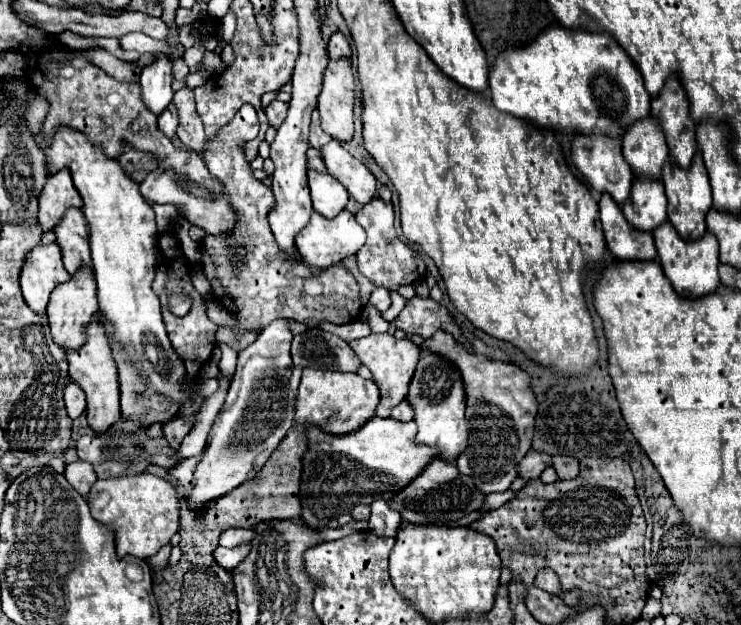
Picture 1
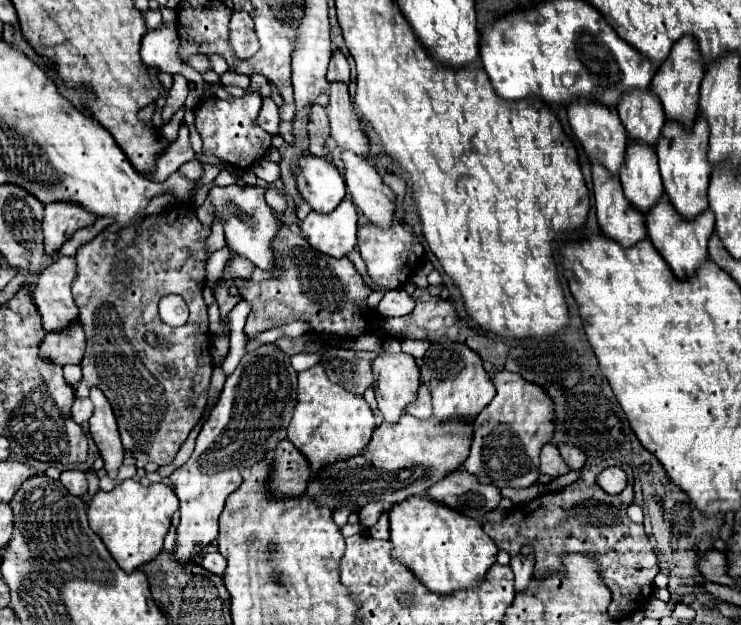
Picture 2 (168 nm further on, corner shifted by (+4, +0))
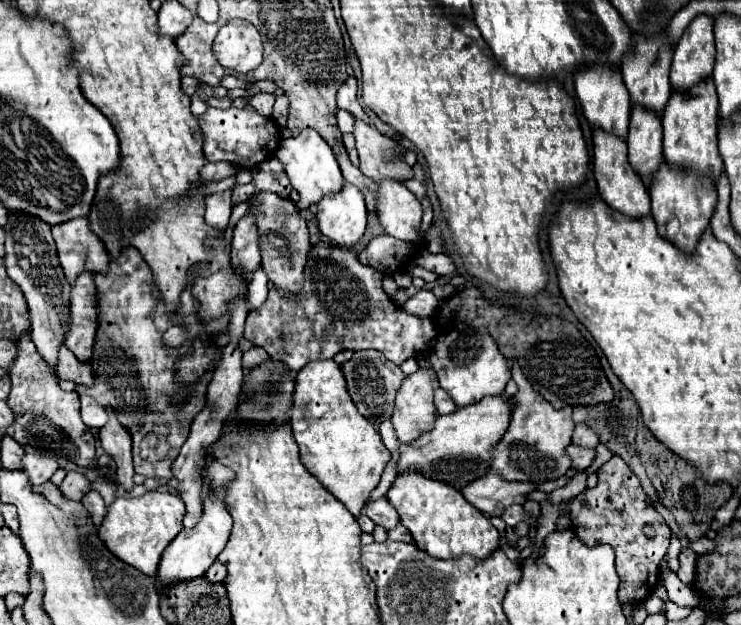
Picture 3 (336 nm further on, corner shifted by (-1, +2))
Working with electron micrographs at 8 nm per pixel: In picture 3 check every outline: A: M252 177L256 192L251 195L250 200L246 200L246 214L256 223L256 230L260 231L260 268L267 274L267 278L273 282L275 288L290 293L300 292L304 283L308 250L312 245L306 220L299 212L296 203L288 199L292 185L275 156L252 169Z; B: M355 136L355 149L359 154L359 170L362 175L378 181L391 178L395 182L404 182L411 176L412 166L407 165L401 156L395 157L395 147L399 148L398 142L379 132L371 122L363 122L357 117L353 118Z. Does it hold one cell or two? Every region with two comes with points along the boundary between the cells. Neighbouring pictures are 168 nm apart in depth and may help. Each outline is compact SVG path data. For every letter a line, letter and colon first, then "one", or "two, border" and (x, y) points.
A: two, border (256, 192), (263, 189), (271, 190), (287, 198)
B: one

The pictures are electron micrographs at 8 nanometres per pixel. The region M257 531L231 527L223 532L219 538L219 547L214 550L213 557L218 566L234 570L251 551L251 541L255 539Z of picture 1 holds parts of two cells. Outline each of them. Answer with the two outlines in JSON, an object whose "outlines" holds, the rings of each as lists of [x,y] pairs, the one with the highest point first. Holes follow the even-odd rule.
{"outlines":[[[[231,527],[223,532],[219,538],[219,545],[232,549],[232,547],[237,547],[237,545],[242,545],[242,543],[251,542],[255,539],[256,535],[258,534],[254,528],[243,529],[241,527]]],[[[251,542],[242,543],[242,545],[237,545],[237,547],[232,547],[232,549],[219,545],[214,550],[213,557],[216,563],[218,563],[218,566],[224,569],[234,570],[239,563],[245,560],[245,557],[248,556],[250,551]]]]}

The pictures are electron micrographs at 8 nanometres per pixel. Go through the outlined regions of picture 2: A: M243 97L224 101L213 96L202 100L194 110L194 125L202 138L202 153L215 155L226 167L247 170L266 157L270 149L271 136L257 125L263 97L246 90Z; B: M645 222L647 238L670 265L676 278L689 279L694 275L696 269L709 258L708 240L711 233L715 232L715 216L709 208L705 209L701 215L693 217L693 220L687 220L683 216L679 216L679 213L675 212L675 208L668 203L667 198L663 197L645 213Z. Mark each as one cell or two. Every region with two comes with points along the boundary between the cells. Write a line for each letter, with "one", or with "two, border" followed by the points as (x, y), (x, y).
A: one
B: one

